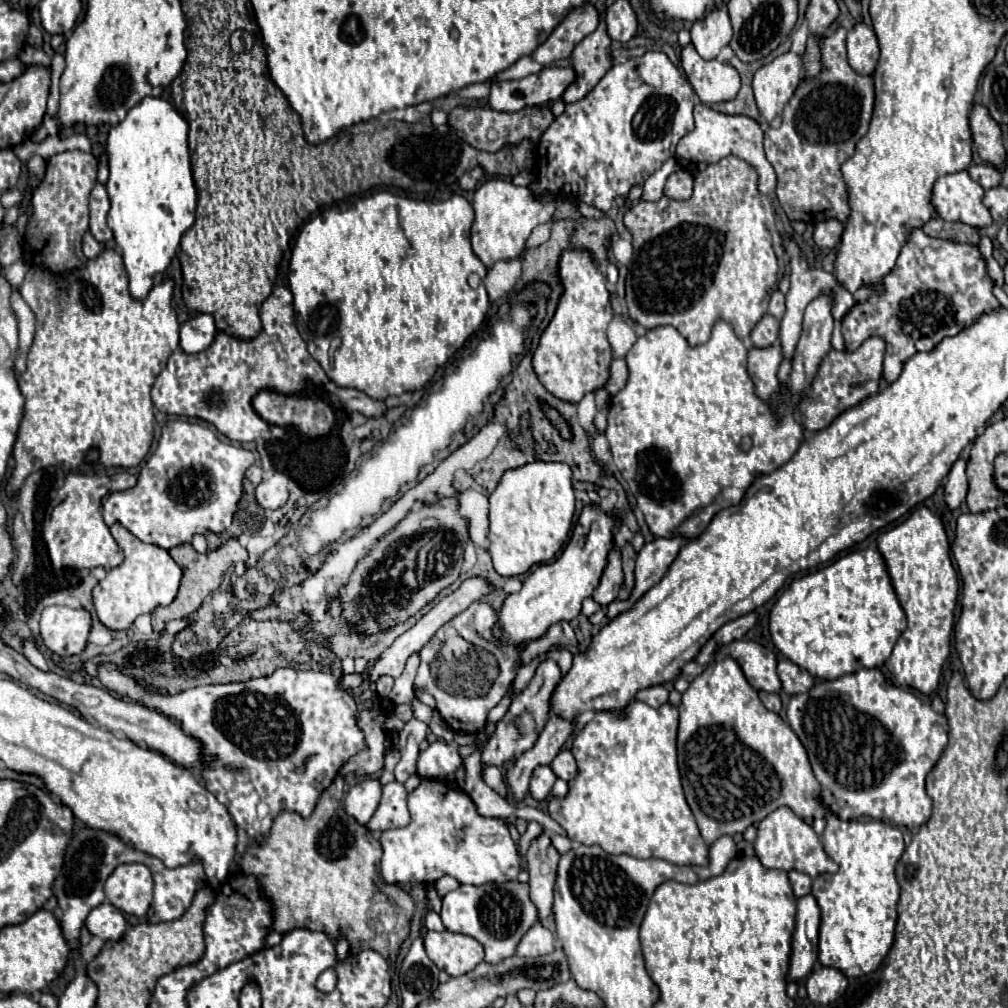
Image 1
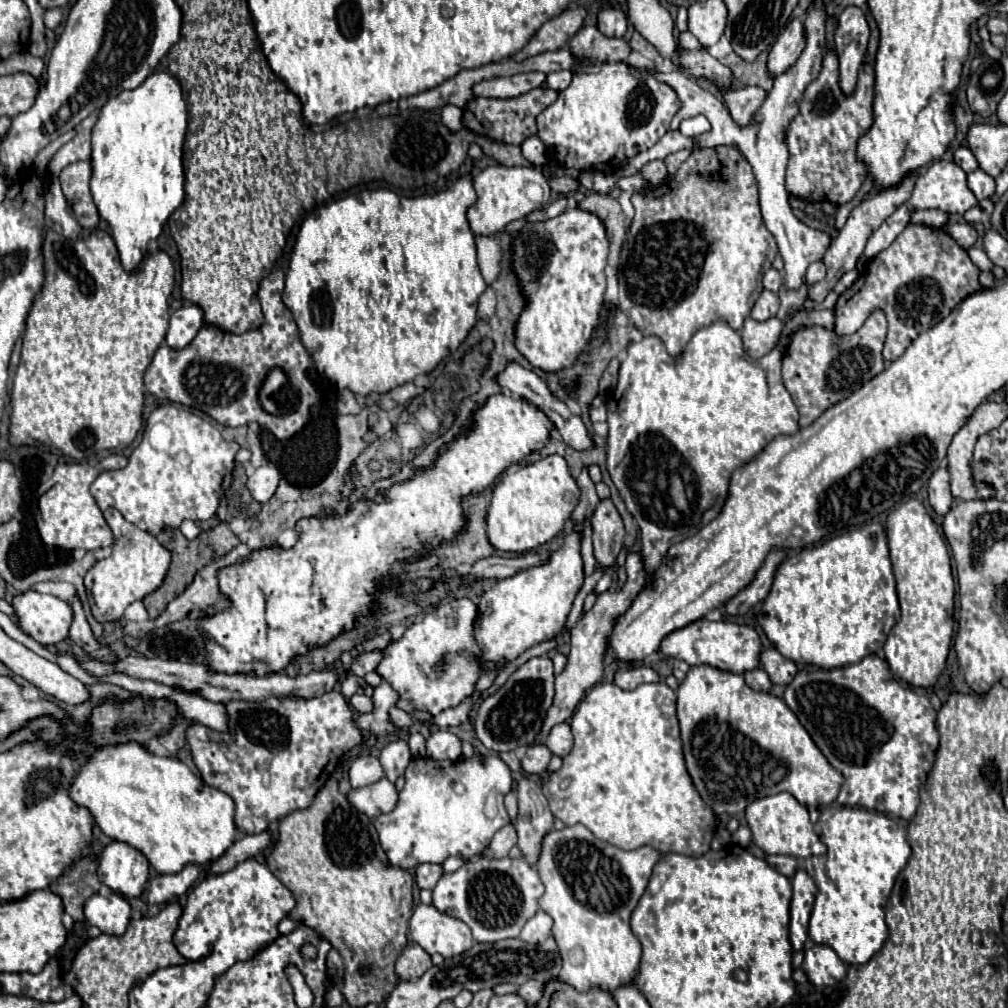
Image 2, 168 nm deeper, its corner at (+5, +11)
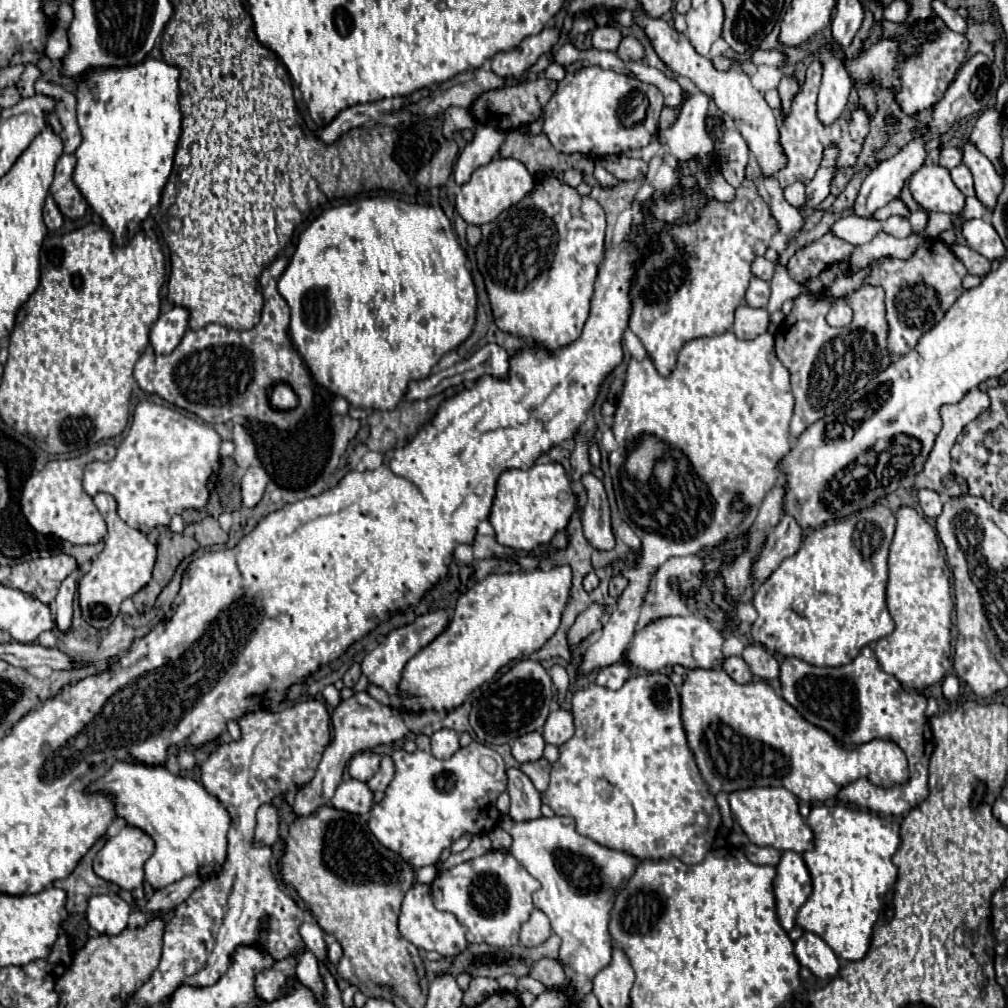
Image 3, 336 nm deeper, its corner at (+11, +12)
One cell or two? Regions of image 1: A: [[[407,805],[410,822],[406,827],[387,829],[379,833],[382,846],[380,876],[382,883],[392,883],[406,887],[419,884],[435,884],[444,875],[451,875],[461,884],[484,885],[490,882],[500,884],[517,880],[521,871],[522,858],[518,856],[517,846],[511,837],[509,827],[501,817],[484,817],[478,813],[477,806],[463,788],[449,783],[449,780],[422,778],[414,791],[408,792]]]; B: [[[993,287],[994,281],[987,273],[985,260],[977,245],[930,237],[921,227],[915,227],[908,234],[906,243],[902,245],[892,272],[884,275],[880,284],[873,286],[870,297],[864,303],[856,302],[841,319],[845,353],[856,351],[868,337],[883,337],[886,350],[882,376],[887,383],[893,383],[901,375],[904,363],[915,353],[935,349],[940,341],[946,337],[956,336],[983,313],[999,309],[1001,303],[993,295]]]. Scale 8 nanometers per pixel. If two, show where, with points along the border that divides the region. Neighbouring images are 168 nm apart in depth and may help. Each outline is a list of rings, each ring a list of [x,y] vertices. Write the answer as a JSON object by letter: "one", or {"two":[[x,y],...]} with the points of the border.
{"A":"one","B":"one"}

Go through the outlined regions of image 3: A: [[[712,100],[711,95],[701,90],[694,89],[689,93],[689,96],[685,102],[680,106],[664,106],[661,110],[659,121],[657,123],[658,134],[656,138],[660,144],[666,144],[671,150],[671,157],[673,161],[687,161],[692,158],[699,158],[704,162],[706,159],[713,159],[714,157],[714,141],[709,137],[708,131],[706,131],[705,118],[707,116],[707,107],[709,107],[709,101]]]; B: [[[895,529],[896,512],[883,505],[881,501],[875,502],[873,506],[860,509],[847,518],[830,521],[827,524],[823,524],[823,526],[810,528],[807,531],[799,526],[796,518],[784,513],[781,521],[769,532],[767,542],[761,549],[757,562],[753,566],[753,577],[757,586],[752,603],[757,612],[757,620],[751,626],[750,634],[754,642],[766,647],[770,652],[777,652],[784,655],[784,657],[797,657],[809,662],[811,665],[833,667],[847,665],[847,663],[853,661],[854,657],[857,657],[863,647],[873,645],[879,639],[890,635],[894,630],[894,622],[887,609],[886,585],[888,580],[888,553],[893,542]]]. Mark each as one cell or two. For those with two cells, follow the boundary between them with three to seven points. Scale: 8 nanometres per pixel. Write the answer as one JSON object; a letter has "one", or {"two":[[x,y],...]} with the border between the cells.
{"A":{"two":[[681,105],[676,120],[670,126],[658,131]]},"B":{"two":[[805,531],[800,546],[796,551],[787,556],[764,580],[757,583]]}}

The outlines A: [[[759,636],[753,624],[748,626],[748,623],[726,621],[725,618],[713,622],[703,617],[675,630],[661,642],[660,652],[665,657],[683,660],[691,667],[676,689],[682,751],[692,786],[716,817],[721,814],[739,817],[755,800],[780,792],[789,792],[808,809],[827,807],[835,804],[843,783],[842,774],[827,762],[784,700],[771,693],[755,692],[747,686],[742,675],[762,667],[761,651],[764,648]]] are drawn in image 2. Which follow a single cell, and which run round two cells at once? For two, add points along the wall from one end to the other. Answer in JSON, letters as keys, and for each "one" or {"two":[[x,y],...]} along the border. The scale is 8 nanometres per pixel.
{"A":{"two":[[690,666],[698,663],[708,663],[741,675]]}}

